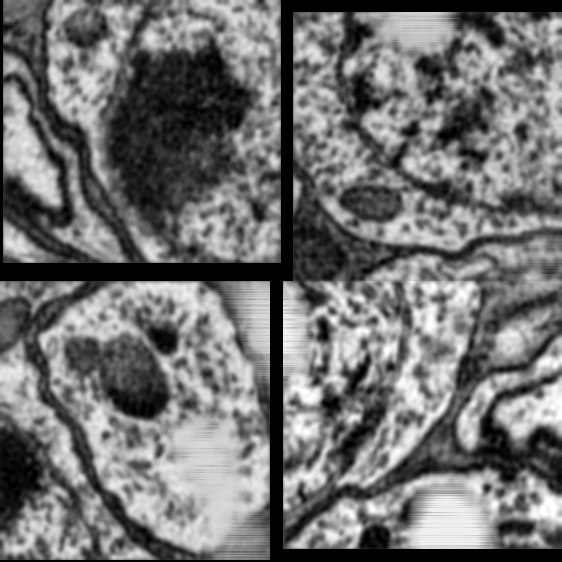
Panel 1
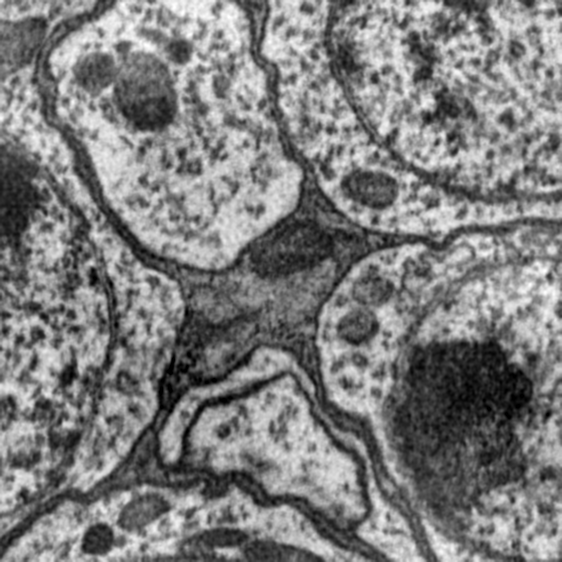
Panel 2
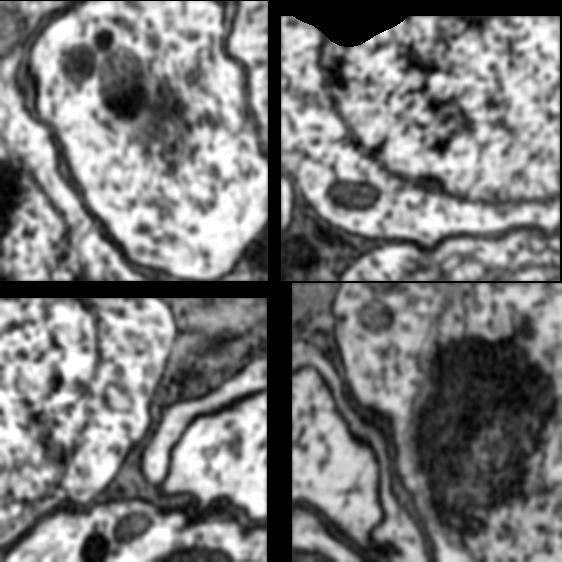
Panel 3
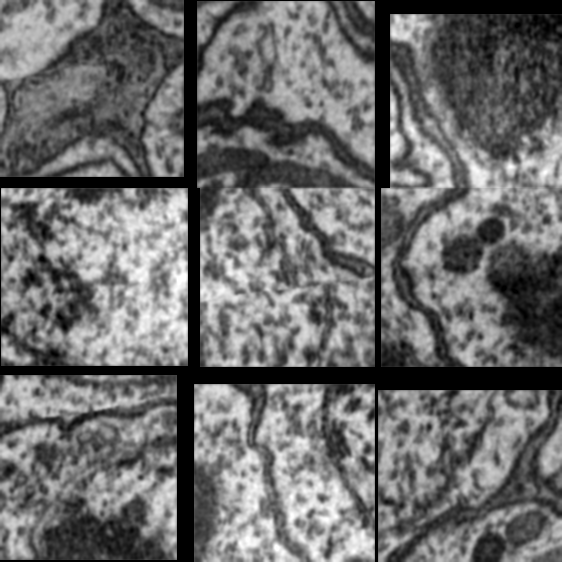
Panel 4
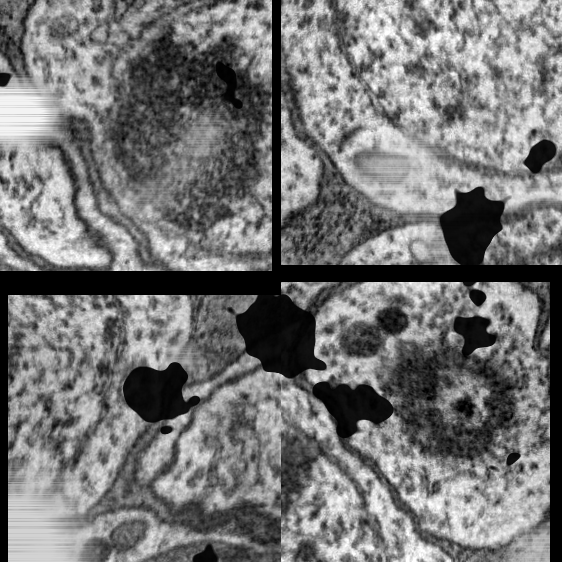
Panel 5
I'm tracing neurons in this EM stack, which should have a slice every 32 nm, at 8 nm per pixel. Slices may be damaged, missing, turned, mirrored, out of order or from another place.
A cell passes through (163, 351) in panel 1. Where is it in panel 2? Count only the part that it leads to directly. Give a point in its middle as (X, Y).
(193, 164)

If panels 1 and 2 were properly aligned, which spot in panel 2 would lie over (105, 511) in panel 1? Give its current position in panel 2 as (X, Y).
(110, 230)

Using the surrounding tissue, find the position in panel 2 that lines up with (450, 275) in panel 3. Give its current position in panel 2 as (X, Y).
(454, 269)

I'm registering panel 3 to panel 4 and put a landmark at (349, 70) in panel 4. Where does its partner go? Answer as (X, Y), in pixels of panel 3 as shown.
(343, 448)

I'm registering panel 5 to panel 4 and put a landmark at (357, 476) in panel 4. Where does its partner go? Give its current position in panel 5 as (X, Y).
(363, 64)

